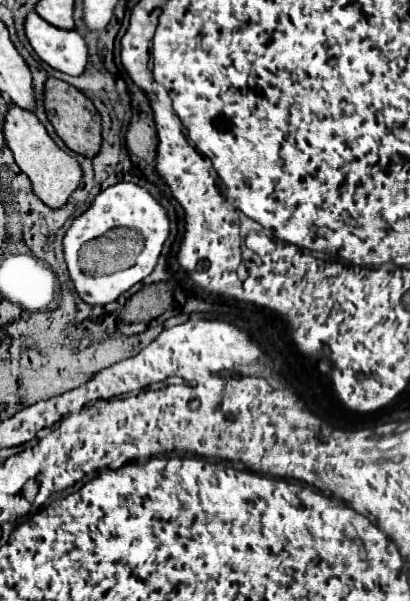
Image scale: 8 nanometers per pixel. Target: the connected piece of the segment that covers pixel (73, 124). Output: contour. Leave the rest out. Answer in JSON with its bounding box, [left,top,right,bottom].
[46,78,102,158]

